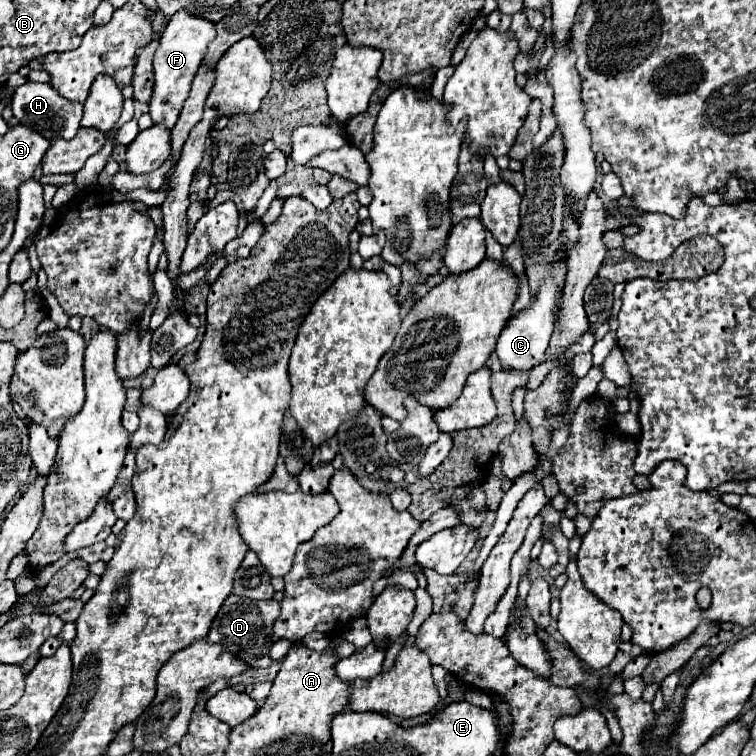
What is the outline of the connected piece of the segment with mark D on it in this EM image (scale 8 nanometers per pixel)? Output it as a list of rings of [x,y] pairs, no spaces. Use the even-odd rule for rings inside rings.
[[[230,595],[224,605],[220,607],[218,615],[212,621],[212,627],[206,635],[206,641],[222,645],[228,653],[244,661],[248,667],[252,665],[254,669],[266,671],[272,665],[270,659],[270,647],[272,647],[272,625],[280,615],[280,605],[270,599],[270,601],[254,601],[248,597],[238,597]]]

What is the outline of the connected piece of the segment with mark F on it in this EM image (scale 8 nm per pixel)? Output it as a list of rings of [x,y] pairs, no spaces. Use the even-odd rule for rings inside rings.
[[[180,9],[174,13],[166,25],[166,29],[160,35],[160,45],[154,53],[154,95],[150,101],[150,117],[158,125],[162,123],[166,129],[172,129],[178,113],[186,101],[186,93],[190,91],[190,81],[194,79],[194,73],[200,67],[202,53],[206,51],[206,45],[216,37],[214,23],[188,13],[186,9]]]

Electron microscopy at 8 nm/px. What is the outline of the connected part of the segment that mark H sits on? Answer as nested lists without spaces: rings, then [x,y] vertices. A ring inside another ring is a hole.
[[[30,81],[20,85],[14,91],[14,95],[12,95],[12,111],[14,111],[14,117],[22,125],[38,131],[48,141],[74,137],[78,127],[80,127],[80,117],[82,117],[82,105],[80,103],[66,101],[48,83],[30,83]]]

